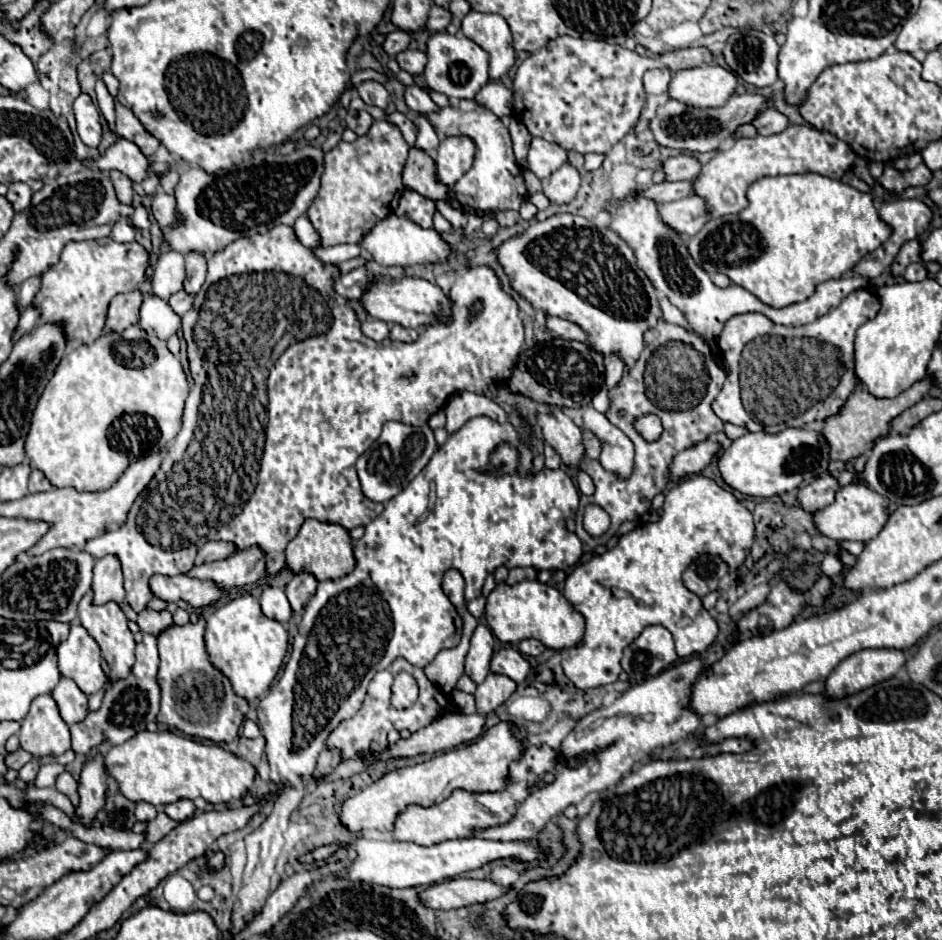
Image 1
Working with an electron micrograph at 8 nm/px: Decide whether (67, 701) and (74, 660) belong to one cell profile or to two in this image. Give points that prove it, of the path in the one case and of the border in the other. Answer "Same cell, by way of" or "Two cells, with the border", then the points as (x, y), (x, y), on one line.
Two cells, with the border (61, 676), (69, 677), (69, 680), (74, 680), (76, 682), (76, 685), (78, 685), (78, 687), (81, 689), (81, 692), (84, 692), (88, 696)

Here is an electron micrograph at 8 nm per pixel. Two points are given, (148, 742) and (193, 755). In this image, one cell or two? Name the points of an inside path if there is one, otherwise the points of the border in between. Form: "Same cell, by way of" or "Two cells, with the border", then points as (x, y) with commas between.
Same cell, by way of (172, 743)

